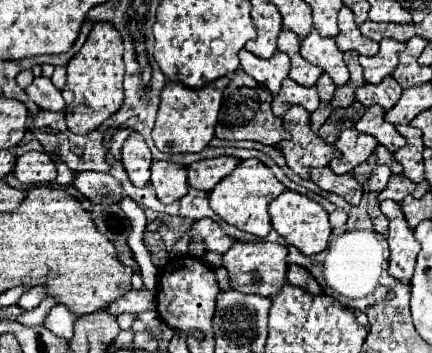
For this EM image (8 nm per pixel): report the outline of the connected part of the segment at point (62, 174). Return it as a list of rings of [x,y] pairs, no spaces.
[[[51,155],[51,159],[53,159],[53,163],[57,165],[57,183],[59,185],[71,185],[71,179],[73,179],[73,171],[63,163],[63,161],[59,161],[59,157],[57,155]]]

